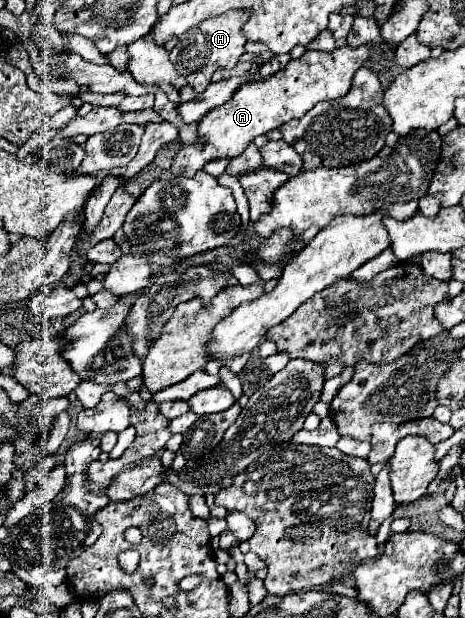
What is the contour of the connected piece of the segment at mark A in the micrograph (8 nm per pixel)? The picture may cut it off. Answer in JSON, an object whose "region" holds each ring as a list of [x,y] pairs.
{"region":[[[343,46],[335,48],[333,52],[307,50],[299,60],[289,60],[289,64],[281,68],[277,74],[243,84],[243,88],[237,90],[223,106],[209,110],[199,120],[197,142],[193,144],[179,142],[181,152],[173,156],[171,168],[161,170],[157,166],[149,166],[135,178],[121,180],[119,188],[125,188],[131,196],[139,198],[153,180],[171,180],[173,176],[181,174],[195,176],[195,172],[201,170],[211,160],[239,156],[253,142],[255,136],[267,134],[269,130],[275,130],[293,118],[305,116],[321,100],[333,100],[345,96],[345,92],[349,92],[351,88],[353,74],[369,58],[369,50],[371,46],[357,46],[357,48]]]}

